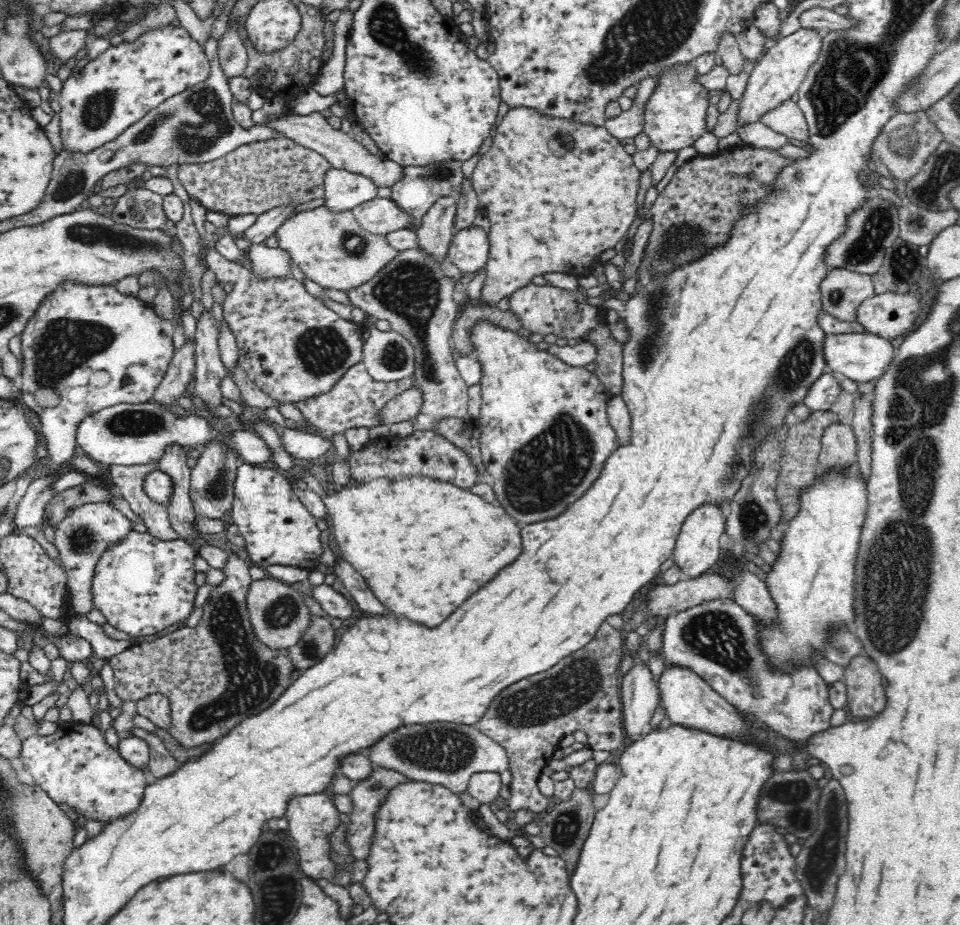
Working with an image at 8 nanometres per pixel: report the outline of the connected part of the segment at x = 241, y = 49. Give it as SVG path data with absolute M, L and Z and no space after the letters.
M228 29L218 43L218 57L227 78L242 76L246 70L248 54L236 29Z

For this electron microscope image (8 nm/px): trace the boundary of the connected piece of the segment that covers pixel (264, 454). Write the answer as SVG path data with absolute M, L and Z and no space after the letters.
M157 402L141 404L120 403L114 408L94 411L77 426L75 440L90 459L109 465L148 465L162 460L169 446L181 446L190 452L198 447L208 448L218 444L225 450L235 453L240 462L262 466L273 461L273 451L258 433L246 429L223 432L208 423L208 419L179 409L168 409Z

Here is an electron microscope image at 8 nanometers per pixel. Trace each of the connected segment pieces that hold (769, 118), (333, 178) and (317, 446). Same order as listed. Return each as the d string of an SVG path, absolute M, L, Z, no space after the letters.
M791 100L782 103L779 108L764 114L760 121L774 132L806 142L808 140L808 125L806 125L802 110Z
M328 168L324 174L324 202L331 211L352 210L377 197L376 185L369 178L340 168Z
M285 429L279 436L282 449L293 460L304 460L310 464L324 456L332 447L333 442L318 434L300 431L300 429Z

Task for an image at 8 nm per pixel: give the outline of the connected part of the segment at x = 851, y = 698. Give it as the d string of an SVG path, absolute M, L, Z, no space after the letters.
M866 654L857 656L845 668L842 680L847 686L848 712L852 716L863 718L863 720L877 717L886 708L885 688L882 687L882 673L878 665Z

